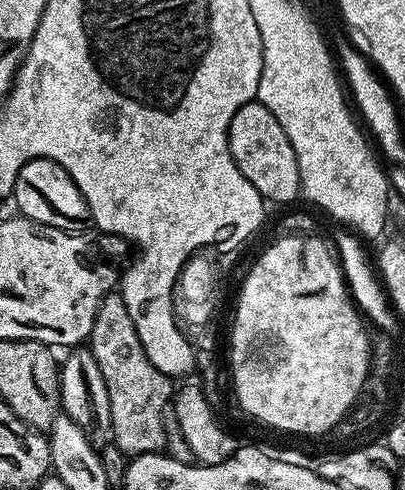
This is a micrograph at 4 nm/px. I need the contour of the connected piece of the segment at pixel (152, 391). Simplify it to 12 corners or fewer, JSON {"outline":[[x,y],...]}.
{"outline":[[121,294],[88,340],[104,373],[112,442],[166,447],[171,376],[144,353]]}

